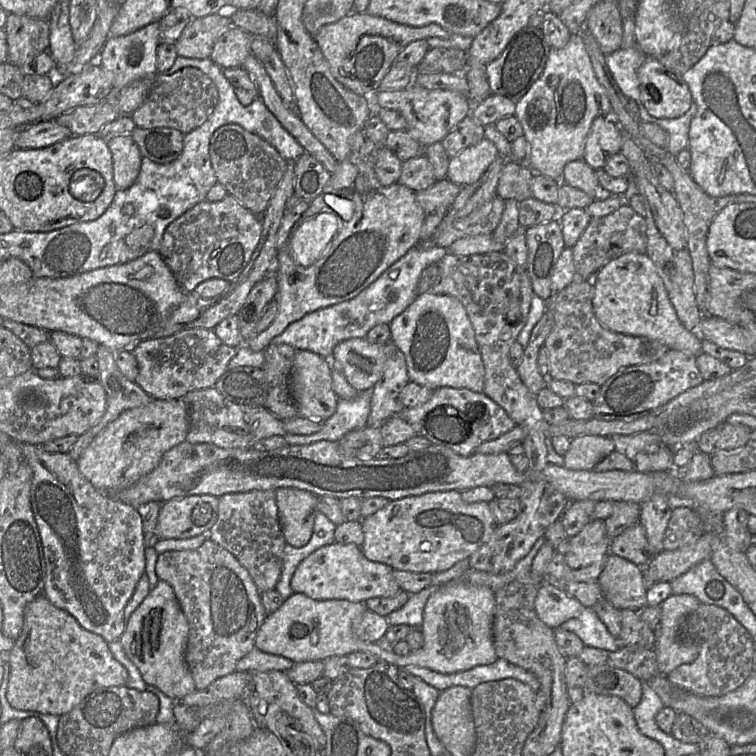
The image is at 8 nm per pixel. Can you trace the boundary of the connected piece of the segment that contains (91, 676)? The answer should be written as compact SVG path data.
M43 593L26 605L21 634L6 658L10 664L6 697L13 708L22 711L62 716L92 691L125 686L128 680L127 669L114 658L108 642L100 635L85 630L72 615L53 605Z

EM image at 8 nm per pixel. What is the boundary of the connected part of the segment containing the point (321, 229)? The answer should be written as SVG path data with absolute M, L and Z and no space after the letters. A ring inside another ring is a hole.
M318 213L306 221L300 219L293 227L290 240L292 256L296 264L309 267L326 252L338 230L338 218L334 213Z

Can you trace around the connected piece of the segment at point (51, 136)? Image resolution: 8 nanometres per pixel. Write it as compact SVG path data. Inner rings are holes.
M40 121L19 131L15 148L41 149L72 136L69 128L59 125L56 121Z

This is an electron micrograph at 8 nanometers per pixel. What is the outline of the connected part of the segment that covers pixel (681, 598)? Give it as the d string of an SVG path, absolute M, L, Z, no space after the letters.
M672 594L661 603L661 619L654 630L654 650L662 675L667 676L678 666L692 663L699 656L699 645L682 641L678 635L684 620L700 605L699 599L689 594Z

